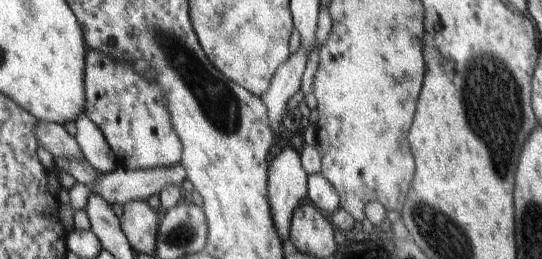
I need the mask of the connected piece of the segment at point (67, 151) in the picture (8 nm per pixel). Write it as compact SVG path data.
M45 121L36 122L34 126L34 136L38 146L46 148L53 158L67 158L68 160L86 160L78 142L74 140L64 125Z

